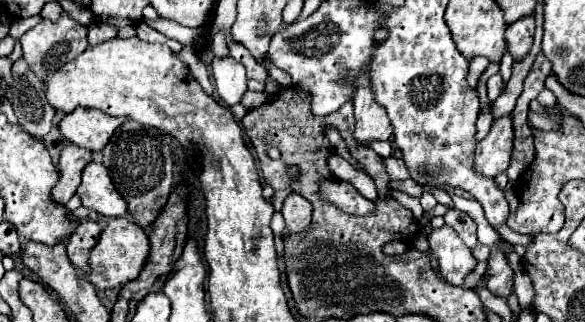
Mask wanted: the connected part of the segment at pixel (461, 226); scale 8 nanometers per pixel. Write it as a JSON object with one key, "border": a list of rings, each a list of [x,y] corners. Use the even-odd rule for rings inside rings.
{"border":[[[448,210],[444,214],[444,222],[458,232],[460,240],[468,248],[474,248],[478,244],[478,240],[476,240],[476,222],[468,214],[464,214],[460,210]]]}

